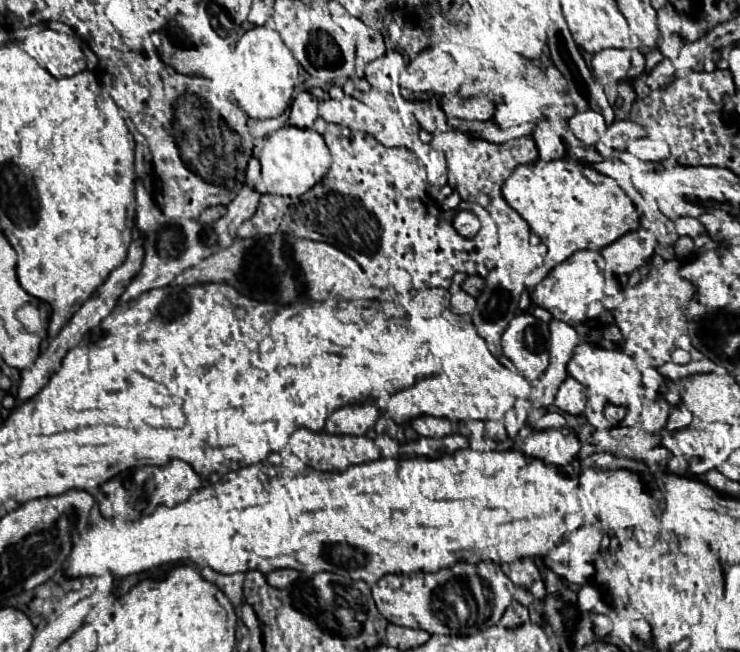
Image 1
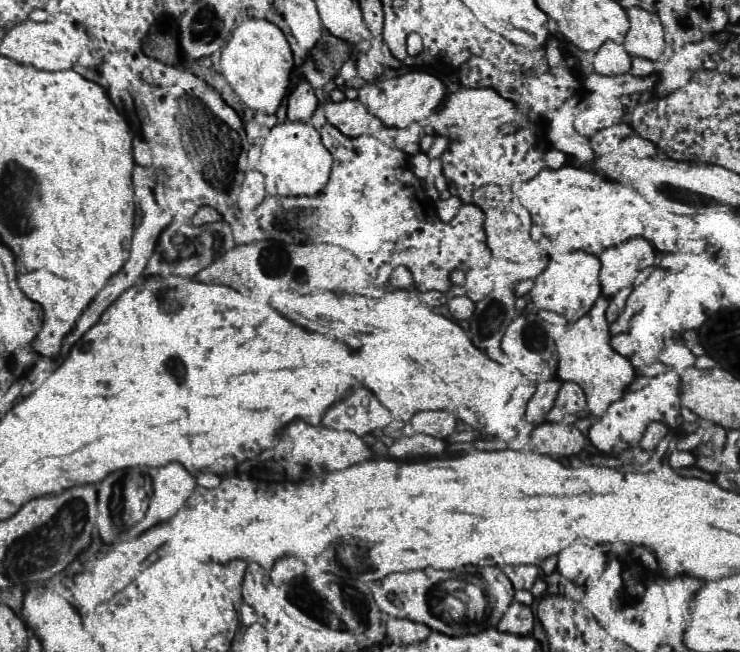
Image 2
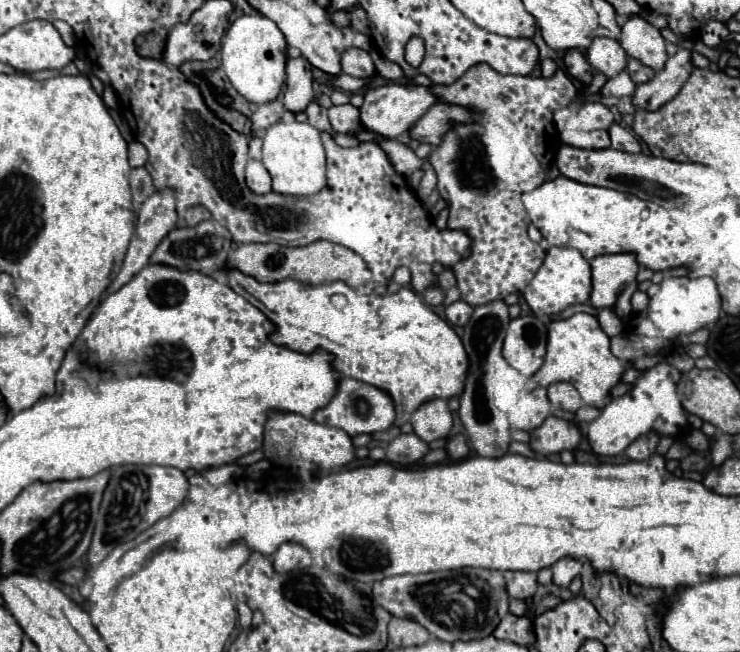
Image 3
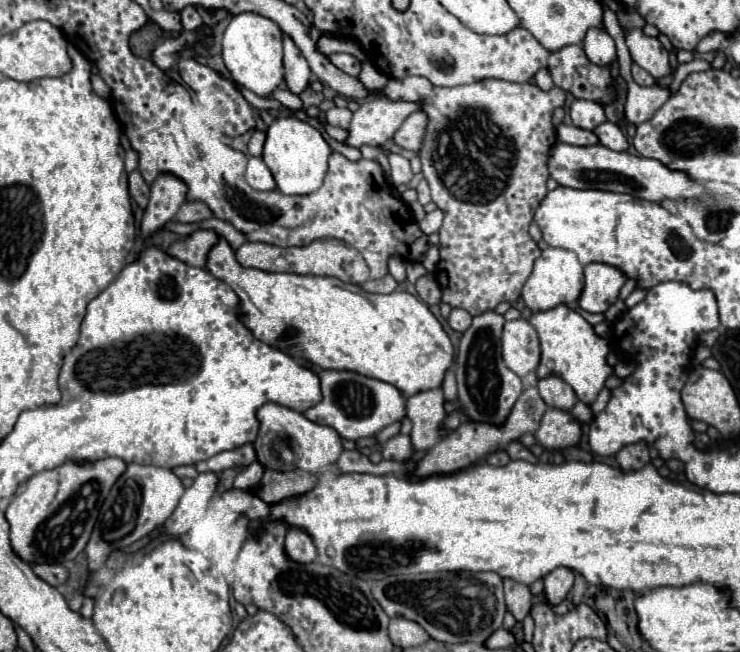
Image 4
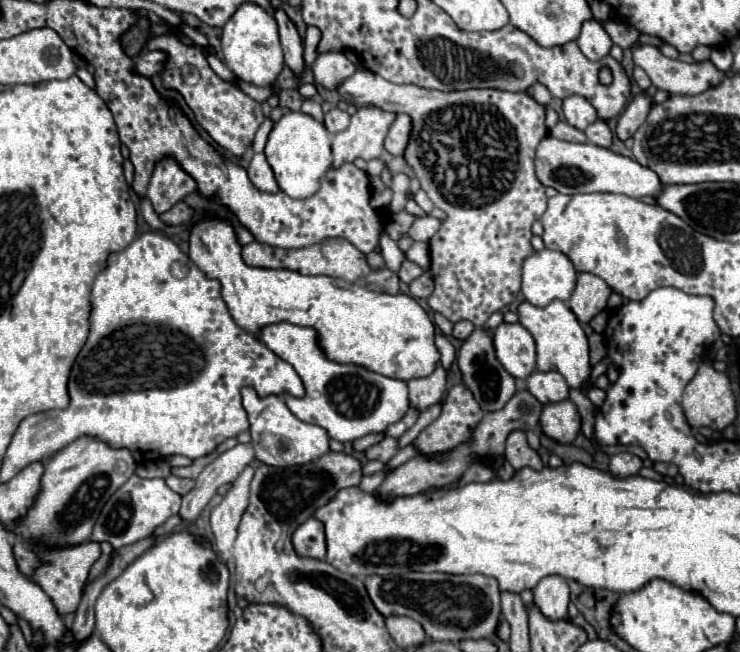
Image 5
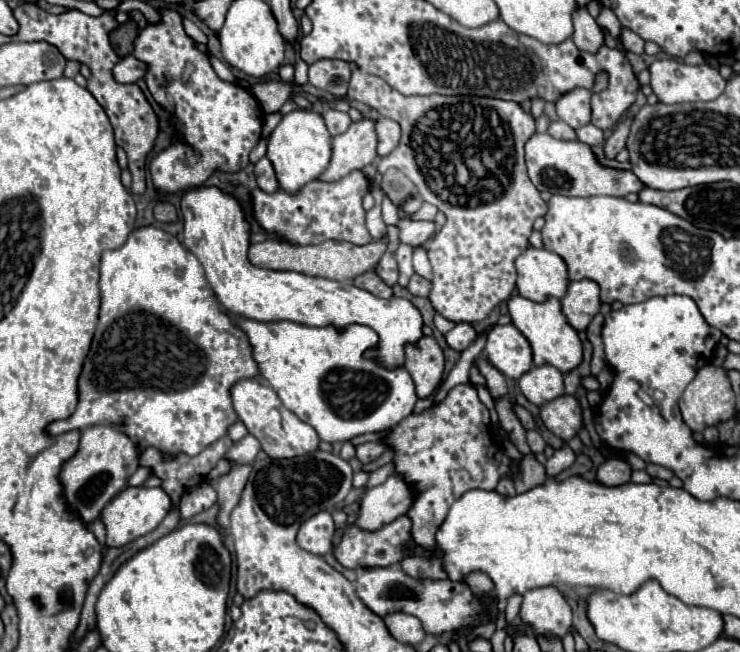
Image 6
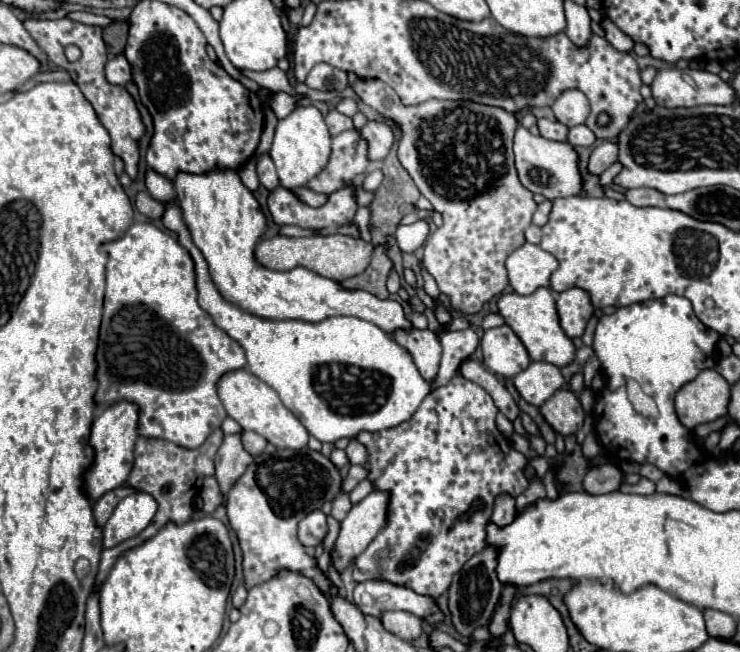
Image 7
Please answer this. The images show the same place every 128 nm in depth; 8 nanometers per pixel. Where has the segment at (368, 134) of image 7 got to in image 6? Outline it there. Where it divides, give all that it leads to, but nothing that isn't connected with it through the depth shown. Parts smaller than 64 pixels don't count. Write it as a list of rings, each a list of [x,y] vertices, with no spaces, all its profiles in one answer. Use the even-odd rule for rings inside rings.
[[[390,118],[376,120],[376,134],[378,134],[378,154],[390,154],[400,142],[400,124]]]

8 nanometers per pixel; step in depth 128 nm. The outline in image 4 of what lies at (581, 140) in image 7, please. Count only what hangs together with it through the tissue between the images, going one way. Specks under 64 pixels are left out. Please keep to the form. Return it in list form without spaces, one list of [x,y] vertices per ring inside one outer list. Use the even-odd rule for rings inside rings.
[[[604,122],[594,132],[600,138],[602,146],[606,146],[610,150],[628,150],[628,140],[626,140],[624,132],[620,130],[620,126],[616,126],[614,122]]]

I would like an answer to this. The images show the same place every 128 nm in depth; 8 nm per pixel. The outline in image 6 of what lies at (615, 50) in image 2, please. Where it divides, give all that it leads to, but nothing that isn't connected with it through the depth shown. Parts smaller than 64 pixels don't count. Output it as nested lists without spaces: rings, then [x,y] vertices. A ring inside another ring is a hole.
[[[578,8],[574,12],[574,44],[590,54],[596,54],[600,46],[604,46],[604,32],[596,24],[596,20],[588,14],[586,8]]]

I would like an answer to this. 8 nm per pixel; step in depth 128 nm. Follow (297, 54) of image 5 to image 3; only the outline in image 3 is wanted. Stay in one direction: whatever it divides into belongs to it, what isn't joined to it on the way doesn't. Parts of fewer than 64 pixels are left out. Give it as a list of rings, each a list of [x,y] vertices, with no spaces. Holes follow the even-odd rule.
[[[294,58],[286,66],[286,92],[284,92],[284,108],[292,114],[304,112],[312,102],[312,72],[308,60]]]

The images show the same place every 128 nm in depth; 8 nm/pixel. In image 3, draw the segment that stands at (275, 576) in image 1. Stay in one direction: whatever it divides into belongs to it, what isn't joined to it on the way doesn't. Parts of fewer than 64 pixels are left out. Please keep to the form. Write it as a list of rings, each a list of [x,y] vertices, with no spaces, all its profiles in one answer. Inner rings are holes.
[[[288,542],[276,550],[276,554],[272,556],[272,564],[278,574],[286,574],[292,570],[308,568],[312,564],[312,558],[310,558],[310,552],[306,548],[302,548],[300,544]]]

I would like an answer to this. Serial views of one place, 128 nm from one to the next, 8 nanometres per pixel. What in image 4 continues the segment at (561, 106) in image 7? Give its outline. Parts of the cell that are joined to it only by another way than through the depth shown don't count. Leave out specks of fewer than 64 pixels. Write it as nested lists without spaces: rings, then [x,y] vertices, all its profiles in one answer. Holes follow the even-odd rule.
[[[574,100],[570,106],[570,118],[574,126],[584,130],[594,130],[602,122],[606,122],[602,104],[590,102],[590,100]]]

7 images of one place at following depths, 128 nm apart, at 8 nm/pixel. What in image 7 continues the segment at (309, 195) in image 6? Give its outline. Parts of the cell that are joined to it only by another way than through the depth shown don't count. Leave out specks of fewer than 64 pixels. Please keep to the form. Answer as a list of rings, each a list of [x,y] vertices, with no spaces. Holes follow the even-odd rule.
[[[346,184],[340,190],[332,192],[326,200],[326,204],[312,208],[308,204],[304,204],[292,190],[286,190],[282,186],[278,186],[276,190],[270,192],[268,196],[268,210],[272,214],[272,220],[282,226],[282,224],[296,224],[300,228],[308,228],[314,234],[320,236],[328,236],[328,234],[346,234],[346,236],[354,236],[360,238],[360,230],[358,226],[352,222],[354,214],[358,210],[358,202],[356,202],[356,186],[354,184]]]

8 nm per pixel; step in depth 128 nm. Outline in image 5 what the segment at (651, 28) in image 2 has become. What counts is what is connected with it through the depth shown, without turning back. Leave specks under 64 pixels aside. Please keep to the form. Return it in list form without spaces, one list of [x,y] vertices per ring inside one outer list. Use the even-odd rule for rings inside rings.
[[[640,42],[632,46],[632,58],[634,58],[634,64],[636,64],[636,66],[644,68],[644,72],[650,76],[652,84],[654,84],[658,90],[666,90],[666,92],[670,92],[670,94],[700,94],[700,92],[708,90],[710,86],[718,84],[720,78],[724,78],[724,72],[716,70],[716,66],[714,66],[710,60],[686,64],[686,62],[680,62],[680,60],[666,58],[656,46],[640,44]]]

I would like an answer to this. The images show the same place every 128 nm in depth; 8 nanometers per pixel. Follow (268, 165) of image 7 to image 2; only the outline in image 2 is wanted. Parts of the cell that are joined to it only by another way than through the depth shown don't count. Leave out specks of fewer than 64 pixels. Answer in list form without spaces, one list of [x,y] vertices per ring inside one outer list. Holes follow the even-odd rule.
[[[254,170],[246,172],[244,184],[242,184],[242,192],[238,198],[238,208],[242,212],[250,212],[254,210],[262,200],[266,198],[266,190],[264,190],[264,176],[260,176]]]

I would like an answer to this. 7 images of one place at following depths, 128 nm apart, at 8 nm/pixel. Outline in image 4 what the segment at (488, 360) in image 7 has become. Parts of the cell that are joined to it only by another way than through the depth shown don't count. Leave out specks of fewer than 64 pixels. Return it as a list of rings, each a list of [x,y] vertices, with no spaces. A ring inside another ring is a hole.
[[[518,318],[504,324],[502,358],[506,366],[518,376],[526,376],[538,368],[540,340],[534,326],[528,320]]]

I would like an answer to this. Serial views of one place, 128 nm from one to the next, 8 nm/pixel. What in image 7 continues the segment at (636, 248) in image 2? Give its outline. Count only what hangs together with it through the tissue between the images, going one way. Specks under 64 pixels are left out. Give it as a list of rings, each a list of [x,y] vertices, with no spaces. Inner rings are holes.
[[[568,288],[568,290],[558,294],[556,306],[558,306],[560,324],[562,324],[564,332],[570,338],[582,336],[590,316],[594,314],[590,294],[582,288]]]

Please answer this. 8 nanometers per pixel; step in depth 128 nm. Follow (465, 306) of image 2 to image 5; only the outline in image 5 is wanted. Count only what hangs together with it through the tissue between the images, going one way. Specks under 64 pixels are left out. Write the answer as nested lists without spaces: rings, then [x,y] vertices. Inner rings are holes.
[[[460,320],[460,322],[454,324],[454,332],[452,332],[452,334],[454,334],[456,338],[460,338],[460,340],[466,340],[472,330],[474,330],[474,326],[472,326],[468,320]]]

